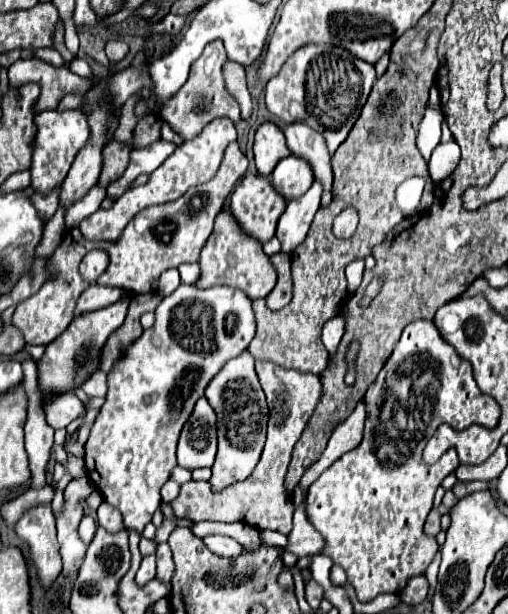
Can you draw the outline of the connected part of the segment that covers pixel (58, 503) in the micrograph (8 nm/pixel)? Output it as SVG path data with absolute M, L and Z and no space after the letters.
M66 476L66 478L62 478L60 482L58 482L58 488L56 488L55 491L55 496L51 502L51 506L53 509L53 513L60 514L62 512L62 506L64 504L64 496L63 496L63 491L64 491L64 486L70 482L70 476Z

